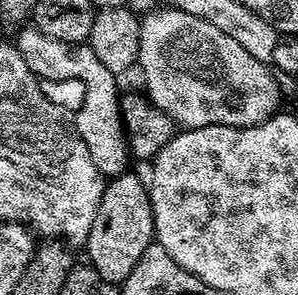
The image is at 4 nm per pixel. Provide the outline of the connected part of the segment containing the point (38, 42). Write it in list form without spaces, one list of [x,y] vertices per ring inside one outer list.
[[[32,25],[22,26],[16,35],[17,51],[23,57],[23,61],[27,61],[27,69],[31,69],[31,73],[37,76],[38,80],[54,79],[55,82],[61,83],[64,79],[78,79],[85,86],[85,96],[82,97],[81,108],[77,111],[77,123],[75,119],[77,135],[83,141],[83,145],[87,145],[87,153],[91,153],[91,161],[95,161],[101,176],[116,177],[126,174],[128,167],[125,166],[131,163],[131,156],[125,138],[125,126],[121,124],[121,100],[119,90],[117,91],[118,76],[113,75],[111,69],[107,69],[107,65],[103,65],[103,61],[99,61],[99,57],[95,57],[93,50],[85,43],[68,43],[59,41],[55,37],[47,37],[47,33]]]

